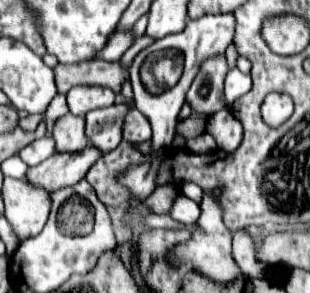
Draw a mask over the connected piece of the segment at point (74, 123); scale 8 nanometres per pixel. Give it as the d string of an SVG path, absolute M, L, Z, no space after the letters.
M71 113L59 117L53 125L53 139L57 153L77 153L85 149L85 119Z

